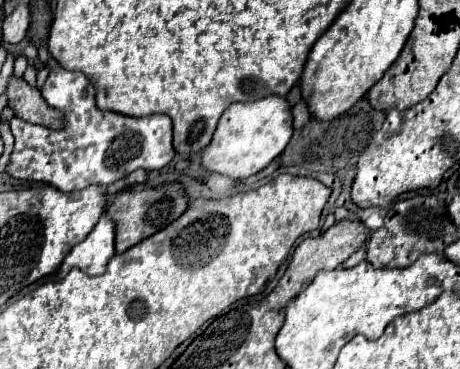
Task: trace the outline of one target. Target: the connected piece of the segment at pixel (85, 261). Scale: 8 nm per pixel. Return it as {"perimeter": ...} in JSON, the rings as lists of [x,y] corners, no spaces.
{"perimeter":[[[102,215],[96,227],[90,231],[90,235],[66,255],[58,269],[58,277],[62,279],[74,267],[88,275],[102,275],[110,257],[116,253],[114,239],[116,239],[114,221],[110,215]]]}

